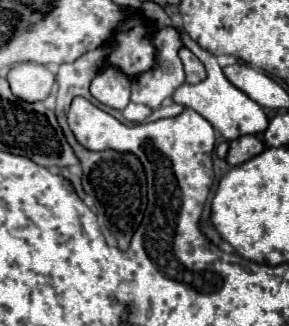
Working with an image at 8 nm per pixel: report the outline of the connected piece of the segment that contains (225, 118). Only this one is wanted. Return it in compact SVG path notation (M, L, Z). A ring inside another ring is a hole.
M182 32L182 42L186 44L186 48L196 54L204 66L206 66L206 80L198 82L198 84L188 84L184 82L172 96L172 100L176 104L182 104L186 108L192 108L196 110L200 116L204 116L226 140L236 140L244 134L262 134L266 128L268 128L268 122L270 118L266 116L264 108L258 104L258 102L252 102L252 98L248 98L242 90L238 90L236 86L232 86L232 82L228 82L228 78L224 78L224 72L220 68L220 64L216 62L216 56L210 54L208 50L200 48L188 34Z

